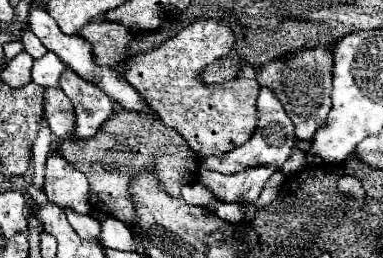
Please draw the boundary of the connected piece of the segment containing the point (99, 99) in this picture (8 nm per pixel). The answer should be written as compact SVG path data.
M64 70L60 76L60 88L70 98L76 114L74 138L90 138L98 132L98 126L110 118L112 100L98 88L80 78L72 70Z

